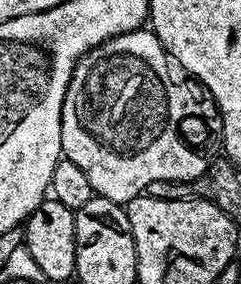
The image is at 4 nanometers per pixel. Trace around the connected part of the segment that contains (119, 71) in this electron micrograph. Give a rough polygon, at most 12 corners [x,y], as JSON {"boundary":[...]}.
{"boundary":[[150,29],[80,58],[62,157],[98,197],[189,184],[220,153],[206,90]]}

